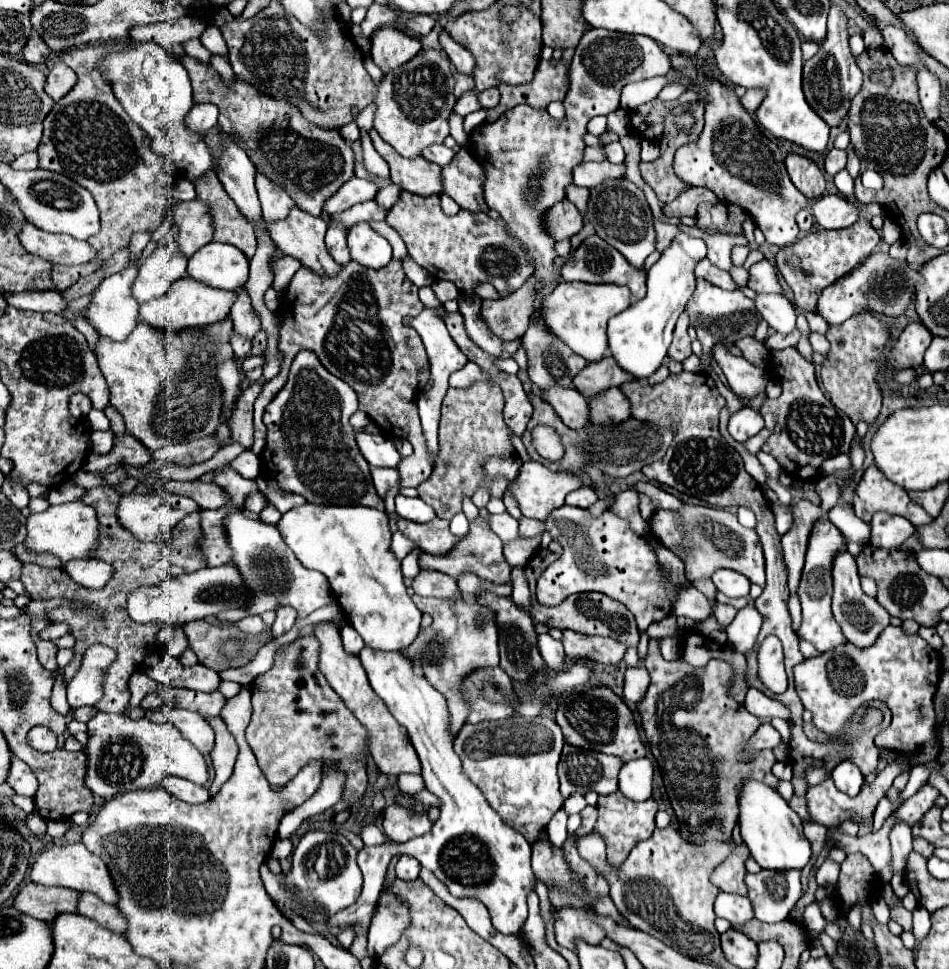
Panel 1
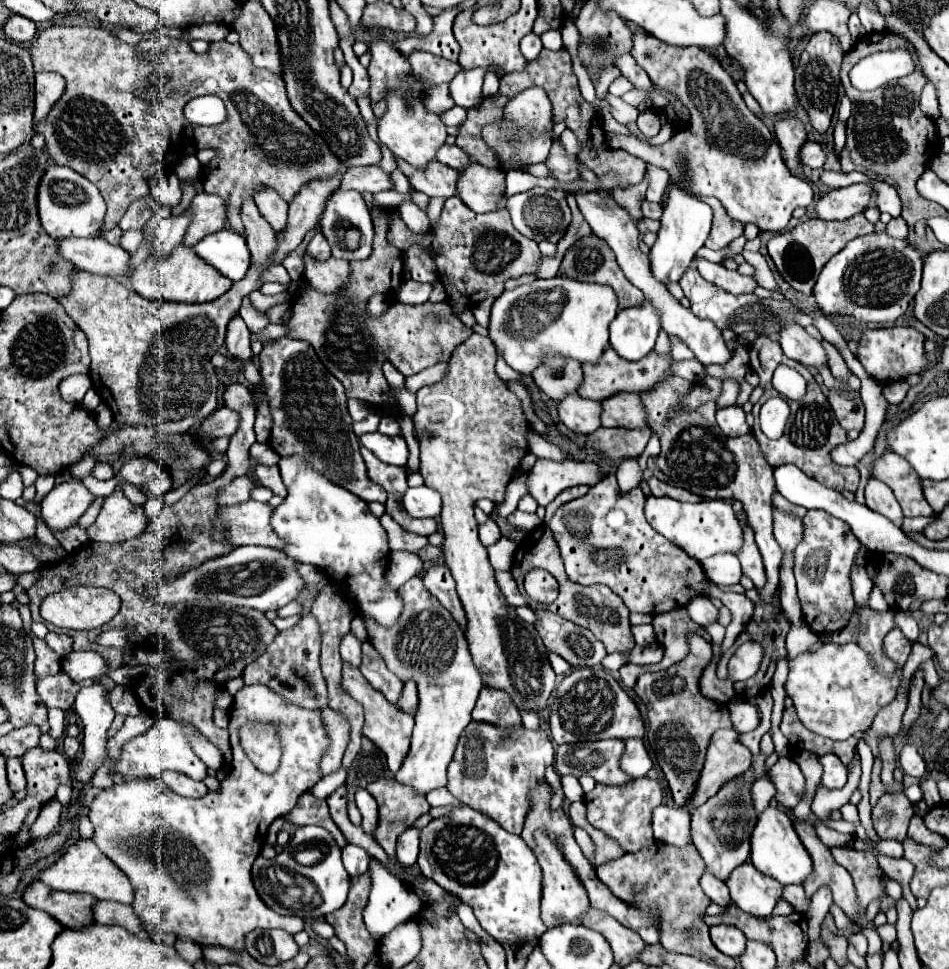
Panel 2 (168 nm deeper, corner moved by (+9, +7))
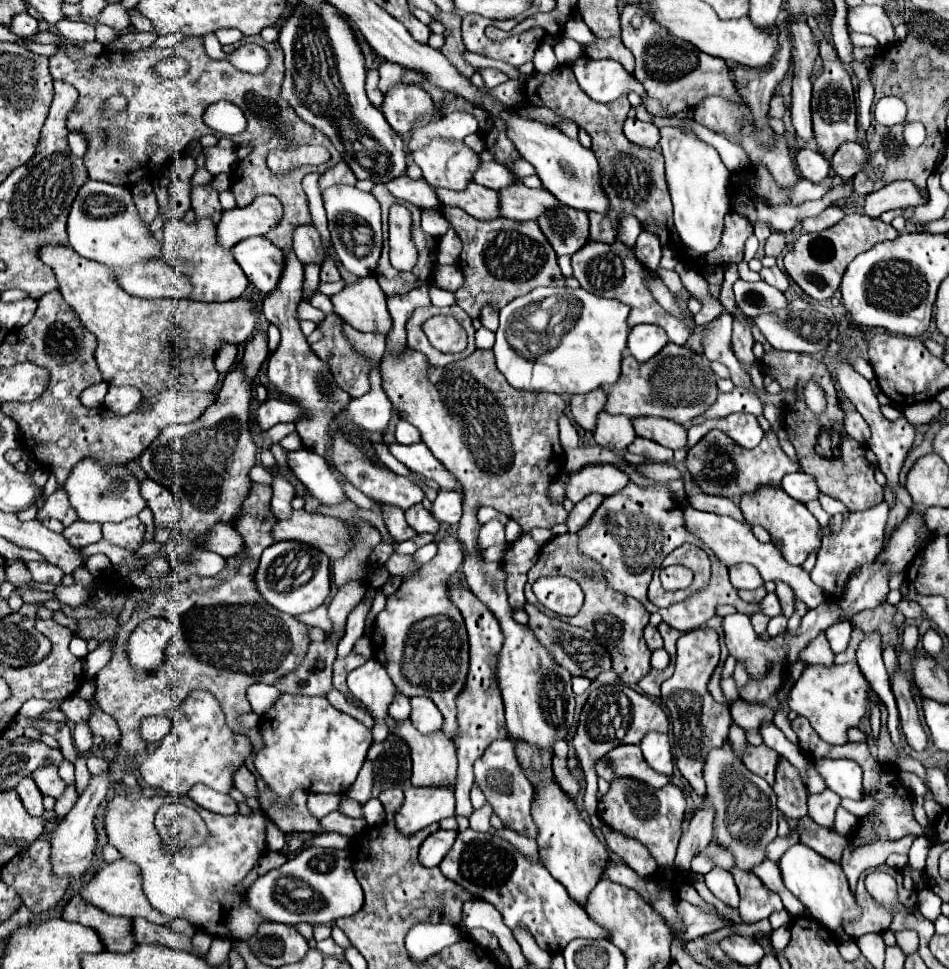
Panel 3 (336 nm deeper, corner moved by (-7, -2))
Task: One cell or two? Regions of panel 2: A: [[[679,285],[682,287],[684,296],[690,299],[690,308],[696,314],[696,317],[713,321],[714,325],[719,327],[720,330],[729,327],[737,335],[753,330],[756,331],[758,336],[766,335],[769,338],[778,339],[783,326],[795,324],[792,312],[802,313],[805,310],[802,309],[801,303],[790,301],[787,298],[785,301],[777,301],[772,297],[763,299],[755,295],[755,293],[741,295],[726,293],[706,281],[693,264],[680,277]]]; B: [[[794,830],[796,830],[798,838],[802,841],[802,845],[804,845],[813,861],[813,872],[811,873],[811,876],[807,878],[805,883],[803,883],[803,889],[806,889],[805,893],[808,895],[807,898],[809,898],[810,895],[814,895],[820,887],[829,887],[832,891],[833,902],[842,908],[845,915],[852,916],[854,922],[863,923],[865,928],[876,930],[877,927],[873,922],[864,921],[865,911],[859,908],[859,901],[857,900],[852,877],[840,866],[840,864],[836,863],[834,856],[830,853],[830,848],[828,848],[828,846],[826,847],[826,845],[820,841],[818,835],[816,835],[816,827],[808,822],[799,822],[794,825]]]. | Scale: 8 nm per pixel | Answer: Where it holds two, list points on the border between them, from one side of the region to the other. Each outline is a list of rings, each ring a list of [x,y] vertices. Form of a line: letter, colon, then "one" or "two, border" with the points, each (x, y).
A: one
B: one

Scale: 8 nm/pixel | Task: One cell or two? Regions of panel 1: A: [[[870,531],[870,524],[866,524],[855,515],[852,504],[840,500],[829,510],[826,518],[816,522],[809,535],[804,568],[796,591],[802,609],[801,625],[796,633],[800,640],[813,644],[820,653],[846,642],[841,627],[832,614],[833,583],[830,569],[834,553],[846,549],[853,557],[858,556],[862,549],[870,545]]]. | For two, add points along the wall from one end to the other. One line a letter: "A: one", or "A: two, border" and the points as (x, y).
A: two, border (827, 516), (828, 520), (840, 533), (846, 548)

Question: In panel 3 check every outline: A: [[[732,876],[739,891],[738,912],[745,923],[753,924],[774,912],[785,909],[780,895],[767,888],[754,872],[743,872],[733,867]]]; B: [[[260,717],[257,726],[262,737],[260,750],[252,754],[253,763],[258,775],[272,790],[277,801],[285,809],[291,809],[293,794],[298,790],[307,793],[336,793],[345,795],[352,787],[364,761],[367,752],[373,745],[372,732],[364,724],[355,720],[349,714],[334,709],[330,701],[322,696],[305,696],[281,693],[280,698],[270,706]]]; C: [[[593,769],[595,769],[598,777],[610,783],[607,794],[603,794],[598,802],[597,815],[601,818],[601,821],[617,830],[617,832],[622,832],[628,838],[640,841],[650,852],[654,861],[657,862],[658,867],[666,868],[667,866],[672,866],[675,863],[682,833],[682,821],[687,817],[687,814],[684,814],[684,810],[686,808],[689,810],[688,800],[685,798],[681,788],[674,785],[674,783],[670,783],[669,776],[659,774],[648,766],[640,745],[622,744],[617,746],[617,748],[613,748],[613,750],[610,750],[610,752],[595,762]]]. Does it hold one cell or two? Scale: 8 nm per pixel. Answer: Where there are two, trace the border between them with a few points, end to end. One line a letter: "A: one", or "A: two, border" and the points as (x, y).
A: one
B: one
C: two, border (610, 783), (616, 778), (622, 777), (637, 779), (655, 788), (669, 783)

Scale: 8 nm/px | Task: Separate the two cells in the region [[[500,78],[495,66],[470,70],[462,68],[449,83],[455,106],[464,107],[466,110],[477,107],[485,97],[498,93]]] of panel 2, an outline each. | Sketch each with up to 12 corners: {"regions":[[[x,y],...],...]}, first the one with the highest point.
{"regions":[[[495,66],[462,68],[449,83],[455,106],[471,109],[485,99],[483,80]],[[496,71],[486,72],[483,96],[498,93],[500,76]]]}

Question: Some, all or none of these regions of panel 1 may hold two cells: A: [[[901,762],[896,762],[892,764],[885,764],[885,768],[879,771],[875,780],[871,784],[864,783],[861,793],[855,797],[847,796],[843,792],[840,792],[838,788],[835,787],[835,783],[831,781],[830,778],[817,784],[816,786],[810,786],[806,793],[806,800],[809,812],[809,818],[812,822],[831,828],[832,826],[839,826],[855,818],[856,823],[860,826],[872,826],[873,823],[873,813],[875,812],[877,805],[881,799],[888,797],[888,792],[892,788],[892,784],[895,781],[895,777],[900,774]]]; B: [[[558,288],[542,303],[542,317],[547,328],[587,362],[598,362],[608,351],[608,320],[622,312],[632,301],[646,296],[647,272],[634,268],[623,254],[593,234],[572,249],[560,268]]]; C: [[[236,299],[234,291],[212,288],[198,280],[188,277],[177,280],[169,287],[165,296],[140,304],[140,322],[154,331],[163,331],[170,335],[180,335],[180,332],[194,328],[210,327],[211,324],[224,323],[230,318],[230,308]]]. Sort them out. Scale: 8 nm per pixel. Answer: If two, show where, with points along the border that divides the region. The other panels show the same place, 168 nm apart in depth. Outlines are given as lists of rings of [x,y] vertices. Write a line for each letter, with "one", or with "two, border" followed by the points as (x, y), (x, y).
A: one
B: two, border (561, 280), (622, 284), (631, 292), (633, 299)
C: one

